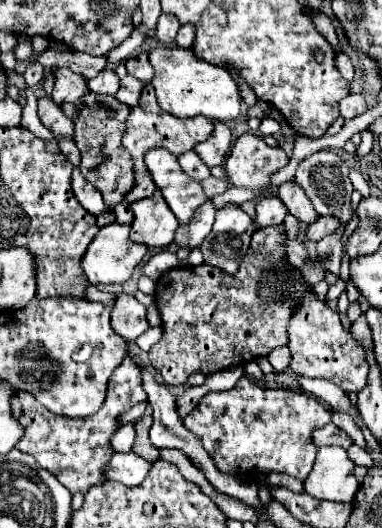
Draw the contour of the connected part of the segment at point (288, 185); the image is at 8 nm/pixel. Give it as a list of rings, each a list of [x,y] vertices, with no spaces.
[[[286,181],[278,187],[278,197],[284,201],[284,205],[290,209],[294,217],[298,217],[304,223],[316,221],[318,215],[314,213],[314,207],[310,205],[310,199],[306,197],[304,189],[296,185],[296,181]]]

